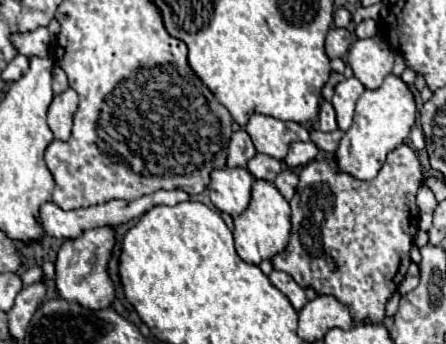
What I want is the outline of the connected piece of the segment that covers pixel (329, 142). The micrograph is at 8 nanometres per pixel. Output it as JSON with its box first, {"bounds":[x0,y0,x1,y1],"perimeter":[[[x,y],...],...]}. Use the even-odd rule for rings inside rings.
{"bounds":[310,129,344,155],"perimeter":[[[336,129],[336,131],[332,131],[332,133],[322,133],[322,131],[312,131],[312,133],[310,133],[310,139],[318,145],[318,149],[322,149],[322,151],[328,153],[328,155],[336,153],[338,141],[340,141],[342,137],[344,137],[344,131],[340,131],[340,129]]]}

